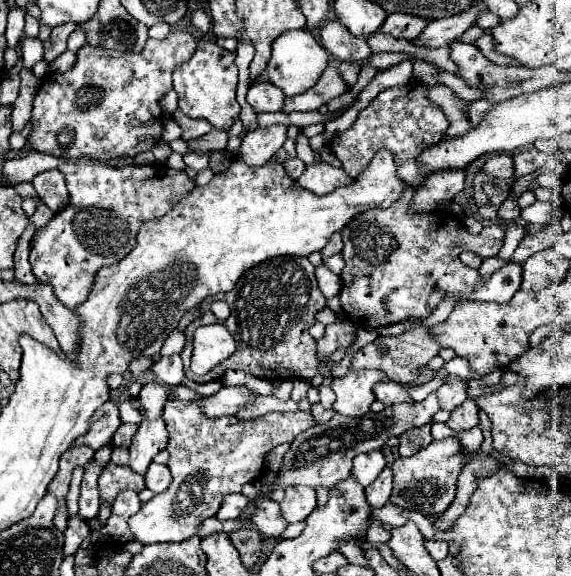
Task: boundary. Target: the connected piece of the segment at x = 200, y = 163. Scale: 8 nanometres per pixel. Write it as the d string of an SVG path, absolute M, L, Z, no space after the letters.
M188 150L187 153L183 155L186 165L197 172L204 170L209 166L209 157L210 154L198 154L191 150Z

